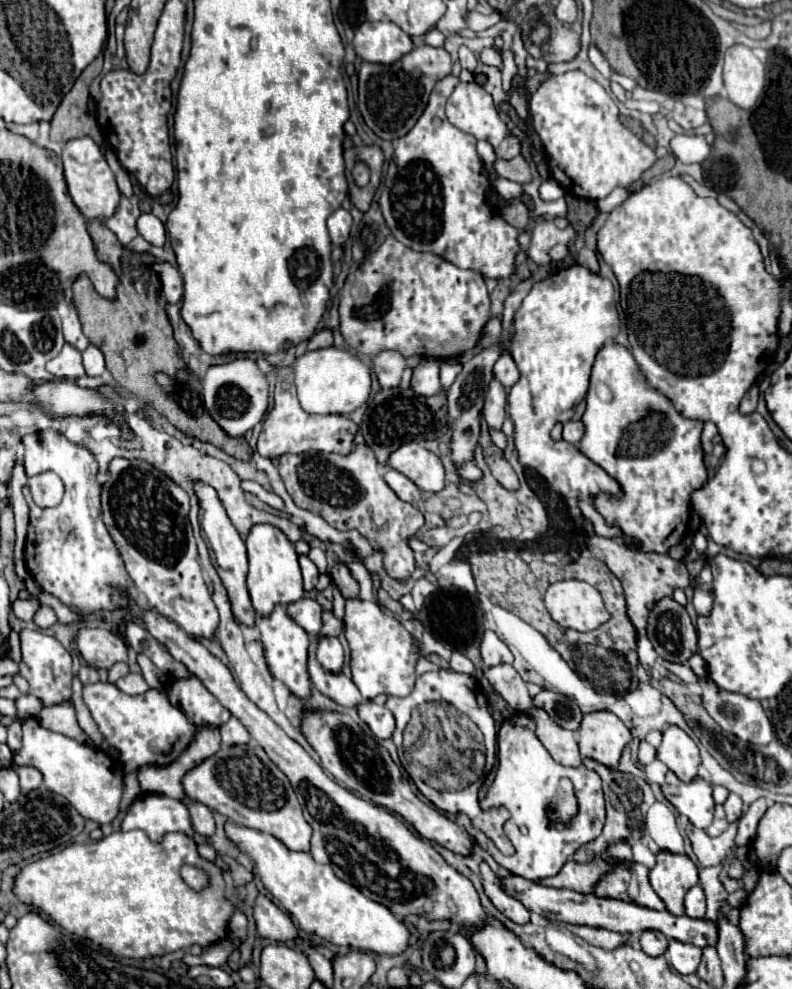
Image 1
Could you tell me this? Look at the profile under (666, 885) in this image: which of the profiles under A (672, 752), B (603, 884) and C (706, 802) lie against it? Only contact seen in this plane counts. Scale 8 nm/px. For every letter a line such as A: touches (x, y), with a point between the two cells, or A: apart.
A: apart
B: touches (654, 889)
C: apart

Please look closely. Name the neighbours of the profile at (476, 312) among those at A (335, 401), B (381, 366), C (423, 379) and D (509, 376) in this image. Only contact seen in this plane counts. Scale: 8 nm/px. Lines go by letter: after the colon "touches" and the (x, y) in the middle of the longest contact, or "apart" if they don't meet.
A: touches (352, 350)
B: touches (392, 350)
C: touches (432, 357)
D: apart

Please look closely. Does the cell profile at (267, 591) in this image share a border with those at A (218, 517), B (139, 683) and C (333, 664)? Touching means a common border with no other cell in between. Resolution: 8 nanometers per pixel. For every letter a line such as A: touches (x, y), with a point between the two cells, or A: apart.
A: touches (245, 580)
B: apart
C: apart

